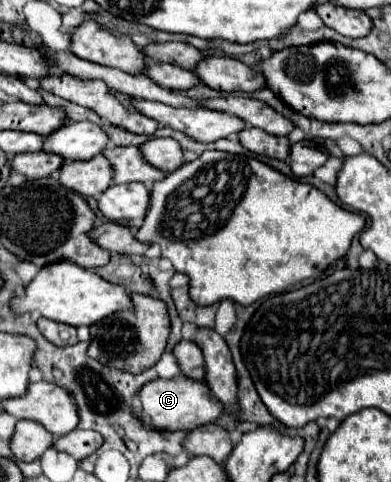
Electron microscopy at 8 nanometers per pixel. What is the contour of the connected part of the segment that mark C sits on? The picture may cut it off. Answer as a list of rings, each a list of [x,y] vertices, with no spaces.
[[[183,375],[175,379],[153,379],[153,383],[145,383],[145,387],[141,387],[137,393],[137,399],[141,401],[141,411],[137,417],[145,427],[157,431],[191,431],[193,427],[215,421],[223,413],[221,403],[209,395],[209,389],[203,381],[185,379]]]

